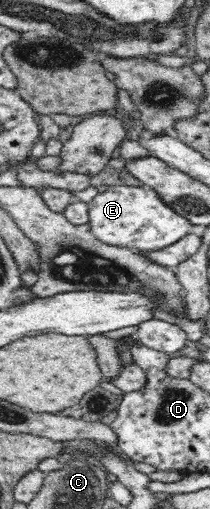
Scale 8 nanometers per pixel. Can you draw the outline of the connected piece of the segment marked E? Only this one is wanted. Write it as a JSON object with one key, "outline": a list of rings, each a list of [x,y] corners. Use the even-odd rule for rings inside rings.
{"outline":[[[111,186],[88,202],[90,233],[105,245],[146,254],[162,250],[188,234],[187,218],[172,210],[151,186]]]}

